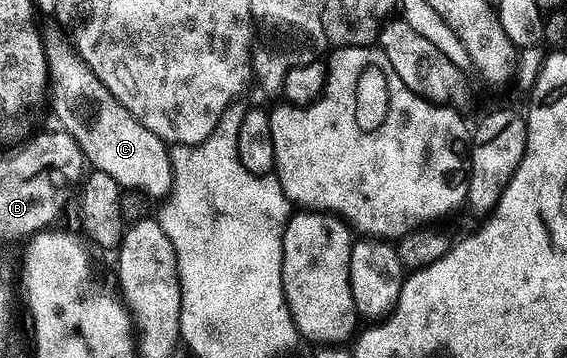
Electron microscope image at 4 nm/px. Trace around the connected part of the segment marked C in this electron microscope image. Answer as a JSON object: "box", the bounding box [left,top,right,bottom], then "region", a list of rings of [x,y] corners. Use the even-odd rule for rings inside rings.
{"box":[41,21,171,200],"region":[[[48,21],[47,24],[44,22],[41,27],[49,76],[49,107],[55,110],[59,118],[58,126],[75,138],[83,151],[84,160],[94,170],[109,173],[109,177],[113,177],[113,181],[117,181],[124,189],[141,190],[152,200],[162,200],[171,190],[171,153],[168,144],[157,137],[157,133],[149,133],[149,129],[145,129],[145,125],[141,125],[141,121],[137,121],[137,117],[133,117],[125,105],[117,102],[111,90],[92,73],[74,42],[69,35],[67,39],[63,31],[66,31],[64,24],[54,21]]]}

